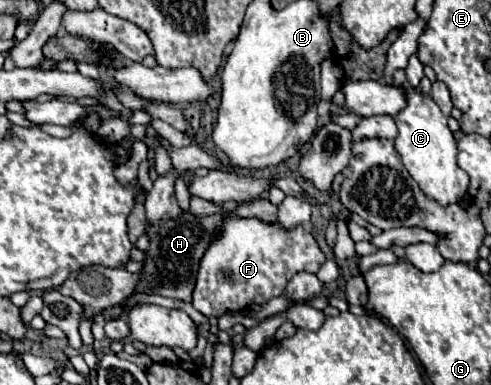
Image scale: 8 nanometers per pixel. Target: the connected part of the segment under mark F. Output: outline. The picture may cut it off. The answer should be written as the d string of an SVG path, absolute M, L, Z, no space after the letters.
M226 218L216 240L206 248L196 276L192 306L204 316L220 318L226 312L240 312L248 306L266 304L282 296L290 278L298 272L316 274L326 262L314 236L302 226L286 230L280 224L260 218Z

